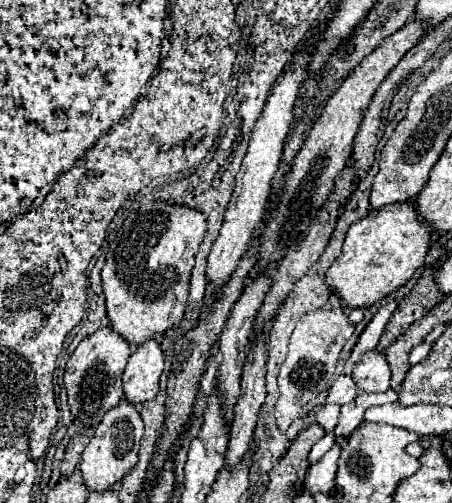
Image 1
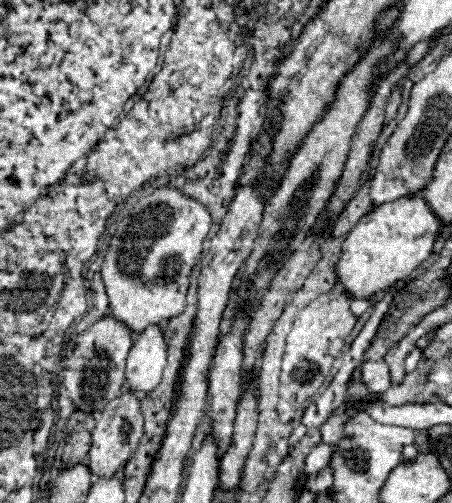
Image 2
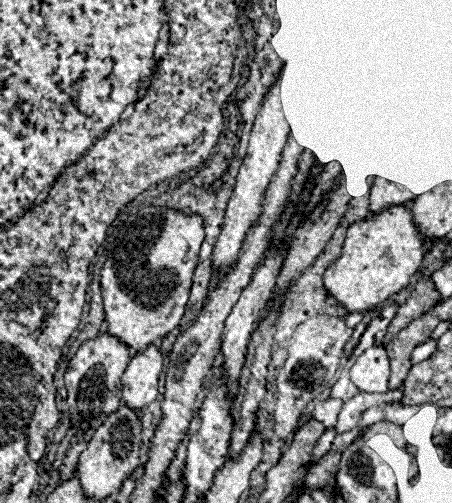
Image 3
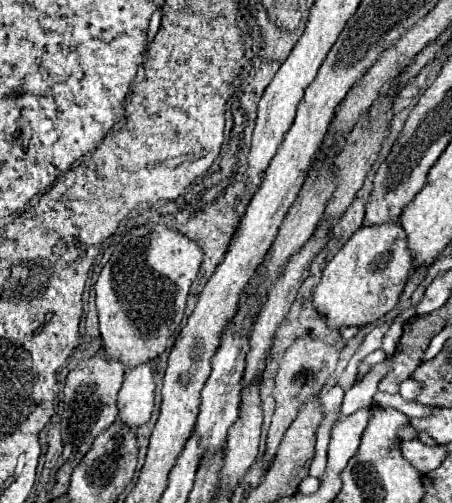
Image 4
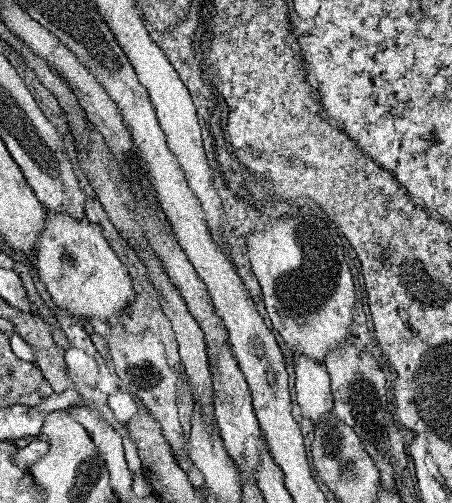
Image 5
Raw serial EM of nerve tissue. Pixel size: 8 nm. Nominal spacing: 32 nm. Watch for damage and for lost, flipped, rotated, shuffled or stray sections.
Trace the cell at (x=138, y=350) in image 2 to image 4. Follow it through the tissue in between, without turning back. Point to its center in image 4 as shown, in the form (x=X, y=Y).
(x=135, y=402)

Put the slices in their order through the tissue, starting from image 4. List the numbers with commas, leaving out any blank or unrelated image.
4, 5, 3, 1, 2

